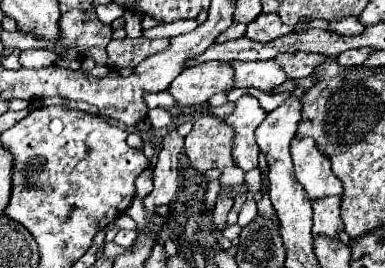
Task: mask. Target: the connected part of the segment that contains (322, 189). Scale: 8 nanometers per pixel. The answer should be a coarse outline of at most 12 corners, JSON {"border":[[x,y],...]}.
{"border":[[312,138],[292,140],[294,172],[310,200],[342,196]]}

